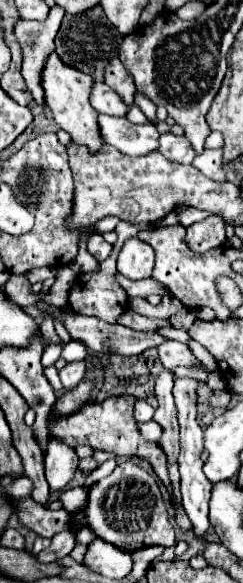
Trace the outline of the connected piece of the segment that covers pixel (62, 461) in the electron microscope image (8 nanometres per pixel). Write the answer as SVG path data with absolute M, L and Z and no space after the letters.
M50 439L48 451L44 457L46 463L46 481L52 491L62 491L78 469L78 455L74 447L68 447L62 439Z

